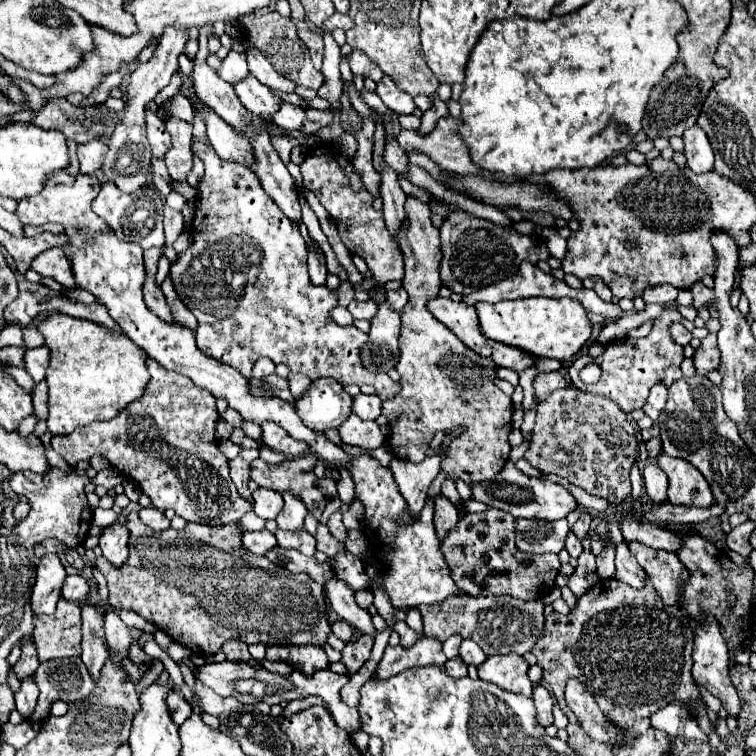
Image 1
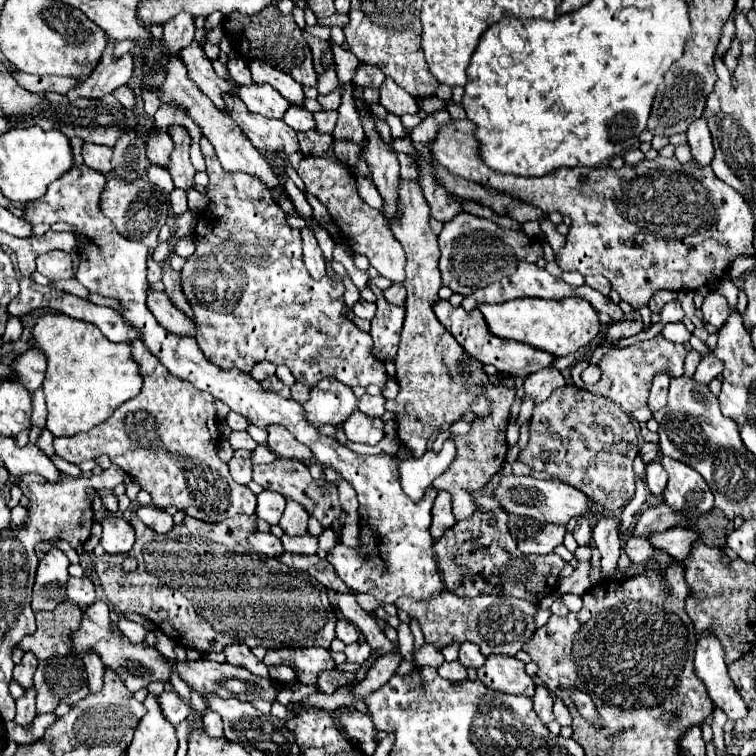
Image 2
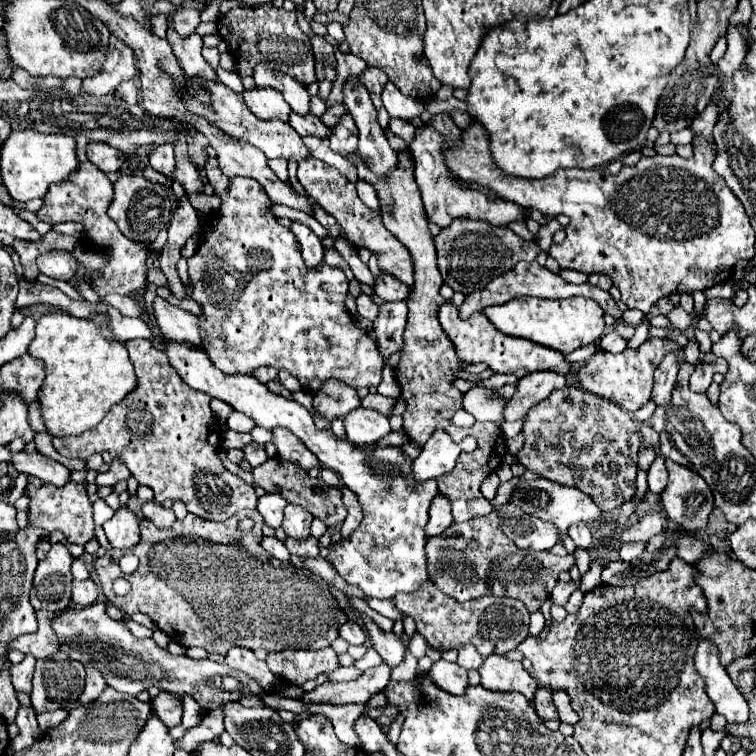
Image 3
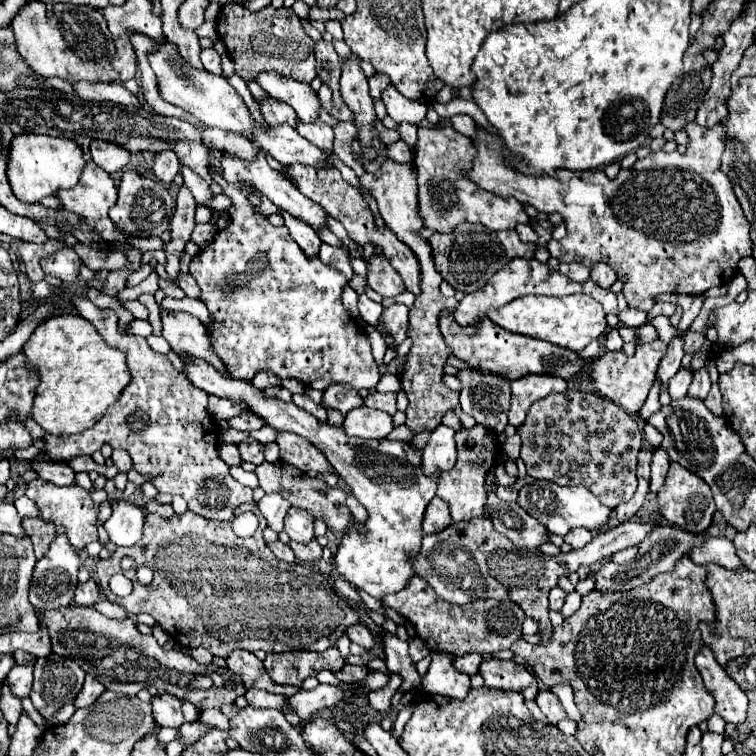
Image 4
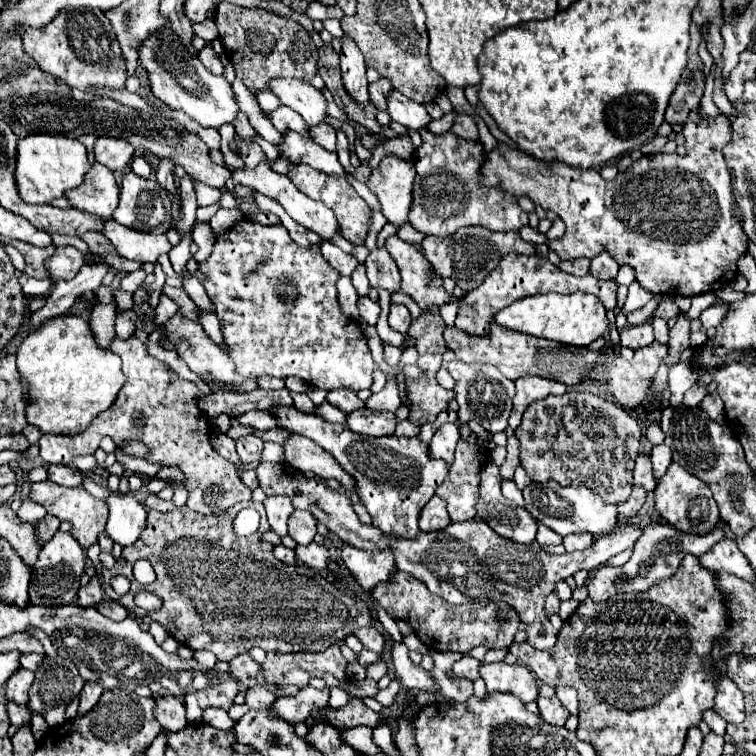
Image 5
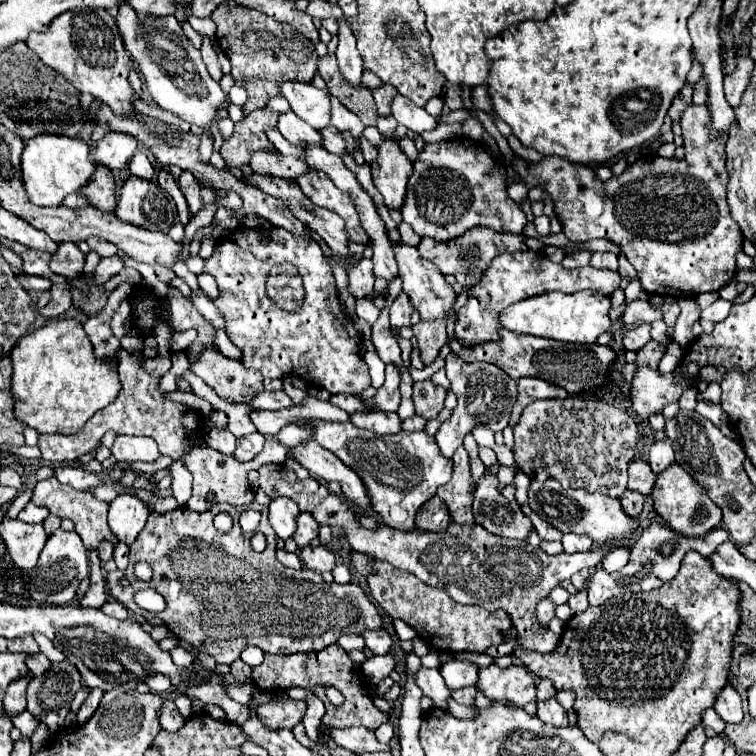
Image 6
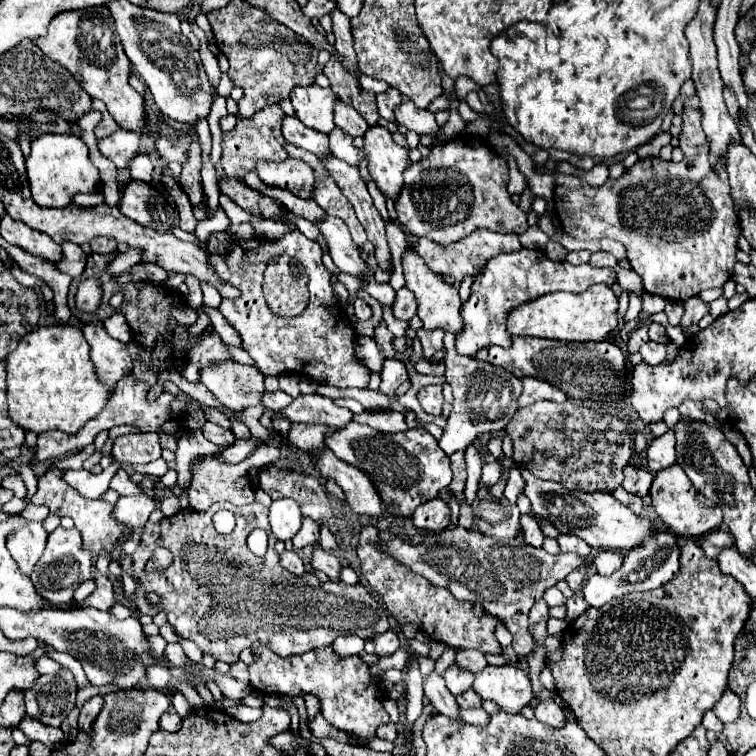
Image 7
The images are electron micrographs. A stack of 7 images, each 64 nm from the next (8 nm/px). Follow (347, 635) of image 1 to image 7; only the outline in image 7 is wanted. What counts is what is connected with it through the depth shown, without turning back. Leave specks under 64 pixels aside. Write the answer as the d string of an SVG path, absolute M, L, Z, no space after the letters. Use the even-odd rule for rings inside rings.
M388 630L386 634L376 634L374 638L374 644L376 644L376 654L378 656L390 656L392 652L396 652L400 648L400 640L398 640L398 634L392 630Z

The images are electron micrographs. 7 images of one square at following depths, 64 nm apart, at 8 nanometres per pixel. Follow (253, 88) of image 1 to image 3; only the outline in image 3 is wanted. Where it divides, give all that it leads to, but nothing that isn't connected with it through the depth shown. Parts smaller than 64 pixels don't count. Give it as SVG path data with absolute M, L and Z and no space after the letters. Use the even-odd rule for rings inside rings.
M256 88L246 90L244 100L248 108L260 116L262 120L288 120L292 108L286 104L286 100L280 96L280 92L272 88Z

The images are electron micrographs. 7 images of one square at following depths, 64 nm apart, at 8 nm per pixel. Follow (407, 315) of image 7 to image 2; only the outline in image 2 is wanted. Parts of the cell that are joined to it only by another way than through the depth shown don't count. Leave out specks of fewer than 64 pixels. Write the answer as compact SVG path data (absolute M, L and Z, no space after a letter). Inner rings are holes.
M378 290L378 312L372 318L370 336L374 340L374 352L380 356L382 362L394 360L400 344L400 328L404 324L404 306L392 306L382 298Z

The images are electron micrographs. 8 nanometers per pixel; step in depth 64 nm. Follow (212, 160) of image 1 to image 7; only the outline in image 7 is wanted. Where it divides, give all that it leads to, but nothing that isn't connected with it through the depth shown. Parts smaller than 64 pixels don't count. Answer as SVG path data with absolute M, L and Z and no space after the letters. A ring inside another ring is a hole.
M290 232L282 240L248 240L234 242L232 250L222 256L210 256L216 274L236 286L242 296L238 300L222 300L220 312L226 320L240 332L244 350L254 358L256 368L264 376L278 376L282 372L308 376L312 380L340 386L340 388L366 388L370 380L370 370L354 356L354 330L350 330L348 318L342 312L338 300L332 292L332 274L322 262L322 250L314 240L308 240L302 232ZM276 254L296 254L298 262L304 264L308 272L310 302L304 314L296 318L276 316L268 310L262 294L262 274L266 270L266 260Z

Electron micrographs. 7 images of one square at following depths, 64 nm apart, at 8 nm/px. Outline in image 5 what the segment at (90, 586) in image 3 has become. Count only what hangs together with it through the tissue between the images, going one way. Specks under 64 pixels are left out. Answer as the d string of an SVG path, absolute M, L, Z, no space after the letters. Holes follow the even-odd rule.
M94 574L86 586L78 590L78 604L80 606L96 606L104 600L104 590L100 582L100 574Z

